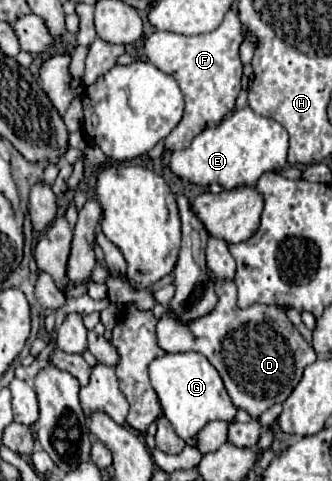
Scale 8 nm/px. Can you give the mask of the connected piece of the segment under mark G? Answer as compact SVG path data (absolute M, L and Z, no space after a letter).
M198 352L164 354L162 358L156 358L150 364L150 380L162 404L164 416L170 420L174 432L184 440L198 434L208 422L232 422L236 418L238 410L234 408L218 370Z

